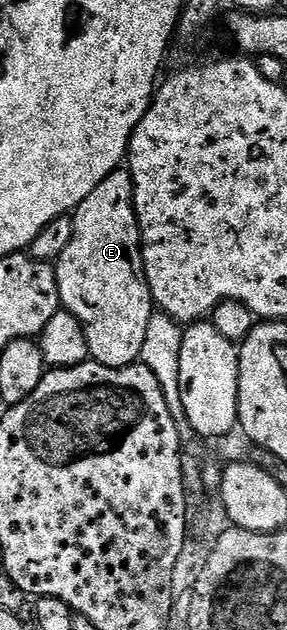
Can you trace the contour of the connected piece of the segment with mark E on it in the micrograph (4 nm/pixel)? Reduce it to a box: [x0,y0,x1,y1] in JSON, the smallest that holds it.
[55,171,155,369]

